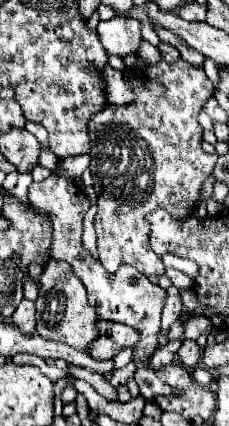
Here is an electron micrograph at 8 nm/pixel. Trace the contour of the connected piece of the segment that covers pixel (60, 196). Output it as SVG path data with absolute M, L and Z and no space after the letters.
M49 176L43 182L33 182L29 186L27 196L29 196L29 202L33 206L37 206L37 210L45 210L45 214L51 216L51 222L53 222L51 258L53 260L63 260L63 262L71 264L73 274L87 288L89 304L97 310L99 318L111 320L111 322L121 322L121 324L127 324L127 326L133 326L133 328L139 330L141 338L133 346L133 362L137 366L135 382L141 388L141 396L145 400L151 400L157 394L163 394L163 396L177 394L177 390L173 390L171 386L163 384L155 376L153 368L149 366L149 358L157 350L157 336L159 336L159 324L161 324L161 308L163 308L163 302L165 302L165 290L161 290L157 284L151 284L147 280L147 276L143 276L141 272L137 272L129 264L121 266L115 274L107 276L107 272L105 272L103 264L99 262L99 258L91 256L83 248L83 244L81 244L83 216L89 210L89 200L85 196L85 192L81 188L77 188L71 180L67 180L63 176Z

